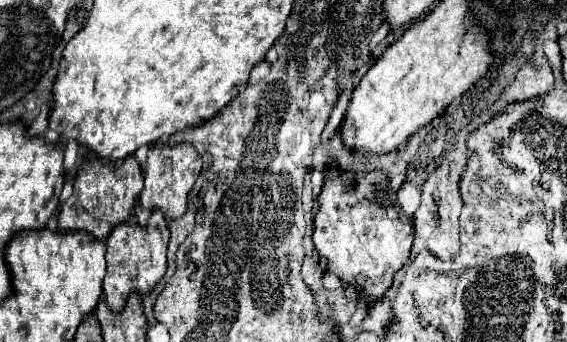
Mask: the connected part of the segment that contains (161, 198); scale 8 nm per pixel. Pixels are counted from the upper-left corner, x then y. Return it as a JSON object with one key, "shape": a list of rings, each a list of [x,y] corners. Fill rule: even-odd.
{"shape":[[[177,145],[177,147],[153,147],[149,151],[147,167],[143,169],[145,177],[145,189],[141,191],[135,211],[139,217],[149,217],[155,209],[159,209],[167,219],[179,219],[187,211],[189,193],[193,189],[193,183],[197,181],[201,173],[201,157],[191,145]]]}

